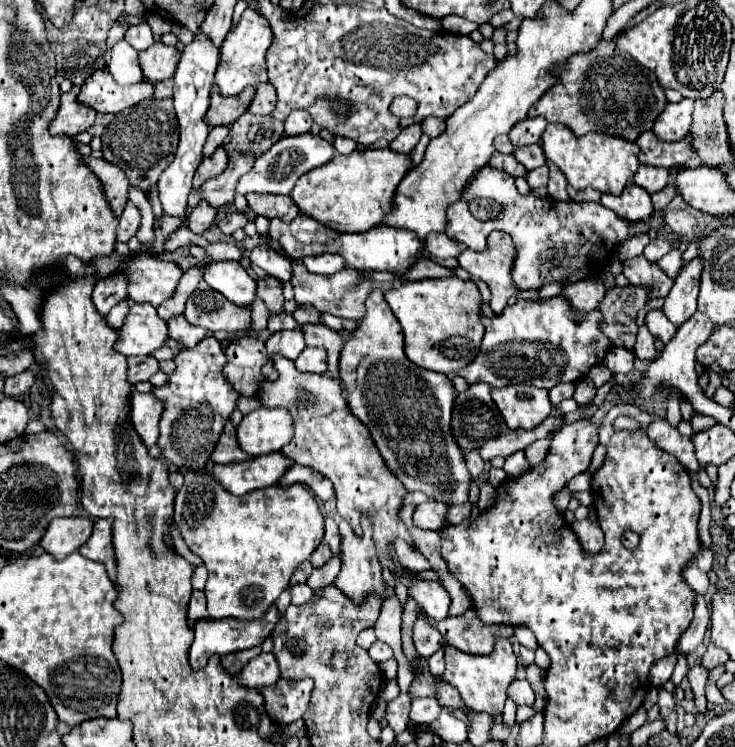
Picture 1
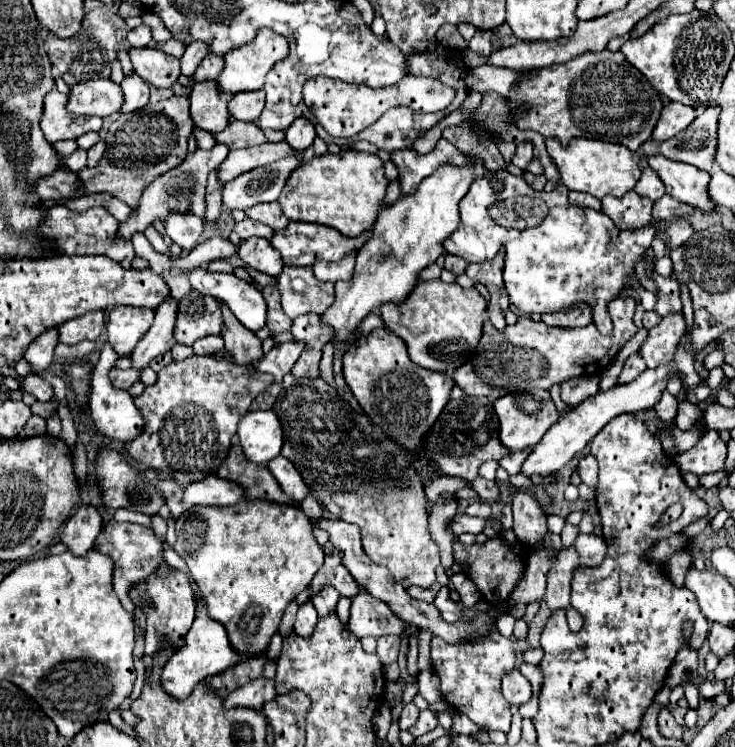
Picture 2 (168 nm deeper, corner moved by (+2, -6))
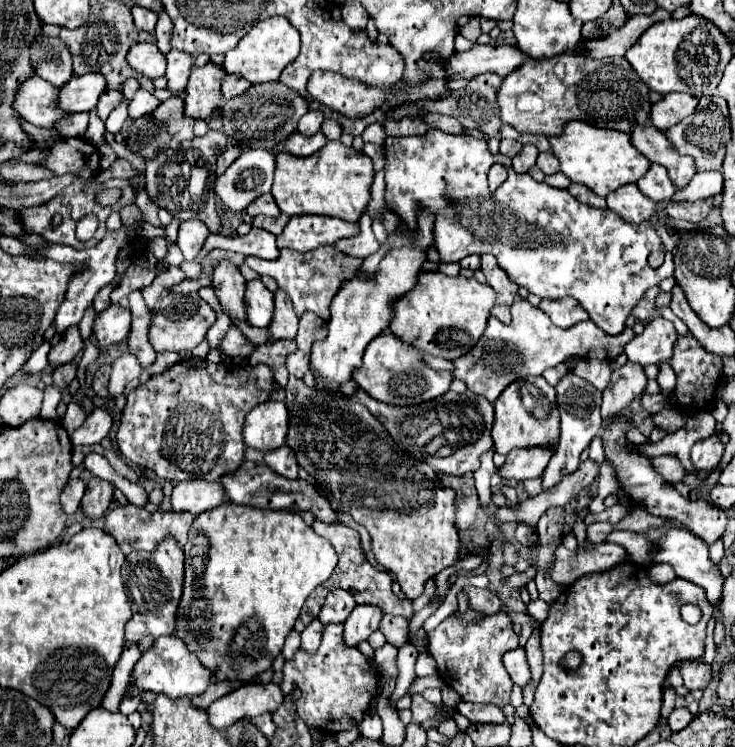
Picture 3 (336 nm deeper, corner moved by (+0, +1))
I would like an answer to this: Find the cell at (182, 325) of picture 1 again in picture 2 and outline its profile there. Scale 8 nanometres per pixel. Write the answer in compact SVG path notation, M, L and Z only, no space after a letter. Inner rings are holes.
M215 335L215 337L203 337L199 339L195 345L195 355L217 355L219 351L225 349L223 341L221 341L221 335Z

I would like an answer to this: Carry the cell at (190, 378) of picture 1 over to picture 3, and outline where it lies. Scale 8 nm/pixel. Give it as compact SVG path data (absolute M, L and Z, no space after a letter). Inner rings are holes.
M189 358L189 360L181 360L177 362L173 368L165 370L163 374L157 374L157 376L151 376L147 382L139 384L137 388L133 388L127 396L127 404L125 404L125 410L123 410L123 416L121 416L121 424L119 424L119 430L117 430L117 444L119 444L119 450L125 458L129 458L131 462L143 466L143 468L149 468L153 470L159 478L165 478L165 480L191 480L191 478L207 478L207 480L219 480L223 474L229 474L229 472L235 472L237 466L243 462L243 456L245 456L245 442L243 442L243 436L241 436L241 428L243 428L243 420L247 416L247 412L251 408L255 408L257 404L269 400L269 392L273 390L273 370L265 364L257 364L257 366L237 366L237 364L225 364L225 362L219 362L219 364L211 364L207 360L201 360L201 358Z

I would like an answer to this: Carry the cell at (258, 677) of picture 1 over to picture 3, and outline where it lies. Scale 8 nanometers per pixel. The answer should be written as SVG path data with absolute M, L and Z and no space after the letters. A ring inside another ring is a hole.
M247 684L241 686L219 700L209 708L209 722L215 728L227 728L241 718L255 718L263 712L273 712L283 702L283 692L277 684Z

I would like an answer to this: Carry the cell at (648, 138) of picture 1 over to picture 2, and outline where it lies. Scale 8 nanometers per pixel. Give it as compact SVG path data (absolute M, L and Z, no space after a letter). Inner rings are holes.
M719 107L703 109L687 129L683 129L677 137L669 141L655 141L649 139L641 147L643 157L651 155L665 155L671 161L683 161L695 165L697 169L711 171L715 163L717 151L717 121L719 121Z

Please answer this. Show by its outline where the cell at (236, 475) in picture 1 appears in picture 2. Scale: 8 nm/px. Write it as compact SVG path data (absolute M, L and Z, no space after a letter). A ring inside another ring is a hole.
M217 475L191 483L183 493L183 513L197 505L235 505L241 499L241 487L233 481L225 481Z

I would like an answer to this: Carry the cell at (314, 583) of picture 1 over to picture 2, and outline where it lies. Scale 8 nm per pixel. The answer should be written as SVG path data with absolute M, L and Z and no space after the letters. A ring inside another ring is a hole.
M325 587L323 591L319 591L317 595L313 595L311 603L315 605L319 617L327 617L331 613L337 611L337 603L339 603L339 593L333 587Z

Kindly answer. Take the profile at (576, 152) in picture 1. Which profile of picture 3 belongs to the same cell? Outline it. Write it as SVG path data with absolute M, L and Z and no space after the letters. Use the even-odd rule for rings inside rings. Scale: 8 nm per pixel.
M569 122L567 130L563 130L563 134L559 136L551 136L549 142L553 154L561 162L561 172L571 182L587 184L597 196L607 196L623 184L637 182L651 166L651 162L633 148L629 134L599 130L583 122Z

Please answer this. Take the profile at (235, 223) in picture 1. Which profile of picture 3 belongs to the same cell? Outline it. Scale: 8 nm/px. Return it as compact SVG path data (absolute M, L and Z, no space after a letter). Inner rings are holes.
M281 214L281 218L257 216L257 218L253 218L253 226L255 226L255 228L263 228L263 230L267 230L267 232L279 236L281 230L283 230L283 226L287 224L287 220L289 220L289 216L285 216L285 214Z

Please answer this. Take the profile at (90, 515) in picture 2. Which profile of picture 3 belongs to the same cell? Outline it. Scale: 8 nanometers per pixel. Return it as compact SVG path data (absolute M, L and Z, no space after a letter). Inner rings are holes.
M93 476L87 484L87 490L85 490L85 496L83 496L83 502L81 502L81 510L87 518L97 520L97 518L107 514L111 500L113 500L111 482Z

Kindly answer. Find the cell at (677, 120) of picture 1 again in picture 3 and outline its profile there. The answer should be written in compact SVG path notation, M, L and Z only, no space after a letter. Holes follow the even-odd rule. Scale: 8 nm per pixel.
M665 94L663 100L651 108L651 124L665 132L683 118L687 118L697 108L697 98L689 94Z

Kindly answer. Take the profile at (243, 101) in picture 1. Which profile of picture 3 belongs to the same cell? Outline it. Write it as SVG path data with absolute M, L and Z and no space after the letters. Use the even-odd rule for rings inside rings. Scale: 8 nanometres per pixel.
M213 62L203 68L193 66L189 84L185 88L185 114L189 118L211 120L215 112L223 108L221 82L225 78L225 70Z

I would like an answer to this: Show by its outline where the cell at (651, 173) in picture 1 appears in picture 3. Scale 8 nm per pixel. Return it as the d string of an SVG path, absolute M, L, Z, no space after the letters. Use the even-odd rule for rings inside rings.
M651 164L647 174L637 182L639 190L655 202L665 202L675 194L675 186L667 176L667 170L659 164Z

